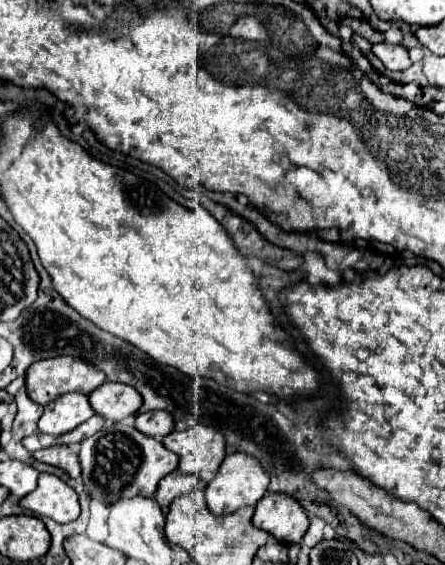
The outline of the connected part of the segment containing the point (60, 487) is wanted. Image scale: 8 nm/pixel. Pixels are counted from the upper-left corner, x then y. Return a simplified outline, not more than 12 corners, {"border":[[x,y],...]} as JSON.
{"border":[[40,474],[18,502],[58,524],[80,516],[76,492],[58,476]]}

